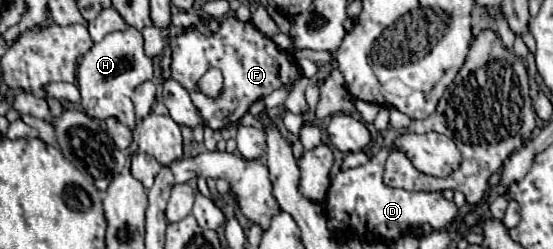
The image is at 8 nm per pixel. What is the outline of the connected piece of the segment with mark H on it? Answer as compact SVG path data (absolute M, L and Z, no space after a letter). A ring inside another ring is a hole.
M137 29L115 31L101 43L95 43L79 61L77 85L81 91L81 105L89 117L117 117L129 129L135 129L135 109L127 95L127 81L131 85L153 79L153 61L143 53L143 37Z

